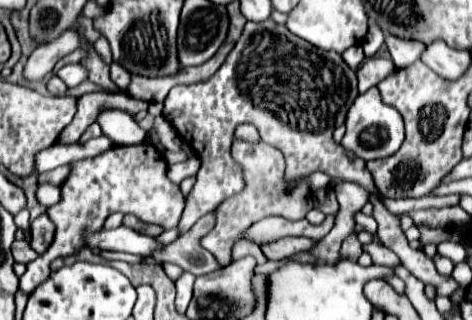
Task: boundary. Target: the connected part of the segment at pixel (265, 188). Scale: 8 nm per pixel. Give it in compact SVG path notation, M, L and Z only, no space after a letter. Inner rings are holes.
M233 140L231 152L233 152L233 158L243 166L247 186L243 192L235 194L233 198L227 198L217 208L217 224L201 242L203 248L207 248L217 258L219 266L233 262L231 250L233 250L233 244L237 242L237 234L243 234L251 224L255 224L267 216L281 216L287 220L303 220L305 214L313 208L313 198L305 184L303 186L297 184L291 194L285 194L285 188L289 184L283 180L285 158L275 146L269 146L263 140L259 140L259 142Z

